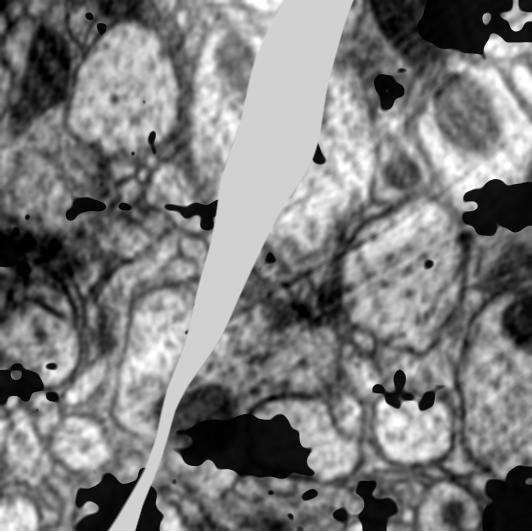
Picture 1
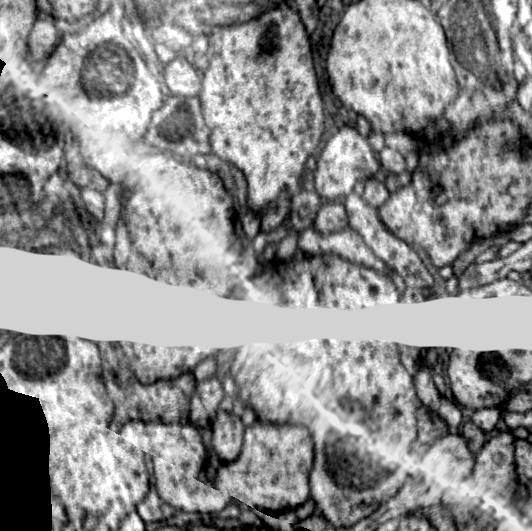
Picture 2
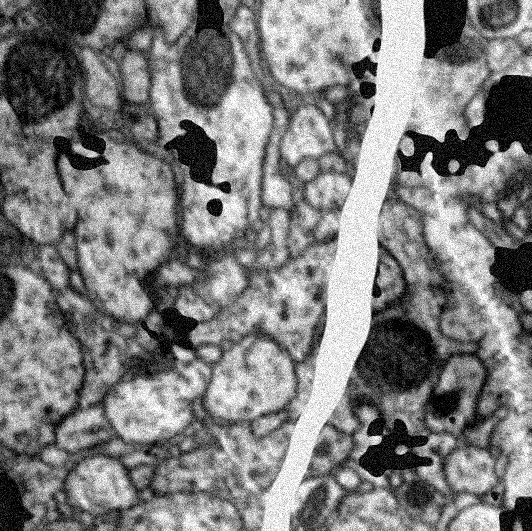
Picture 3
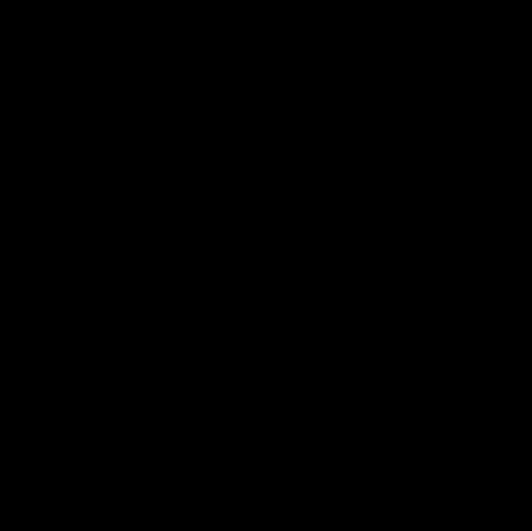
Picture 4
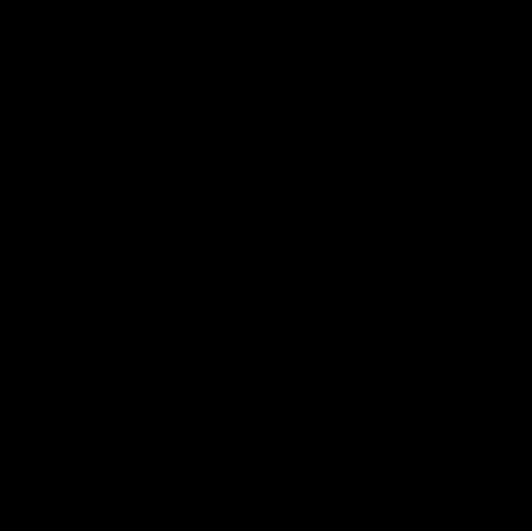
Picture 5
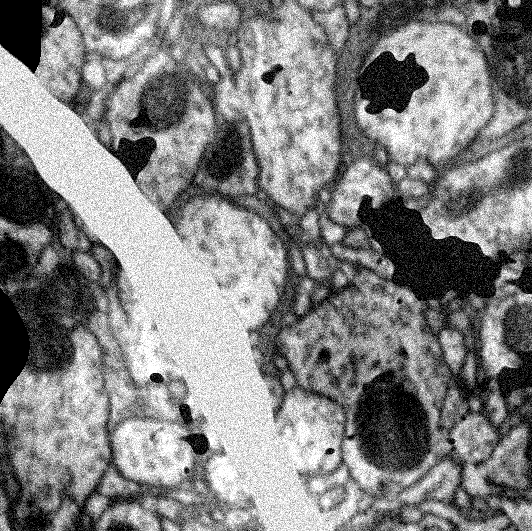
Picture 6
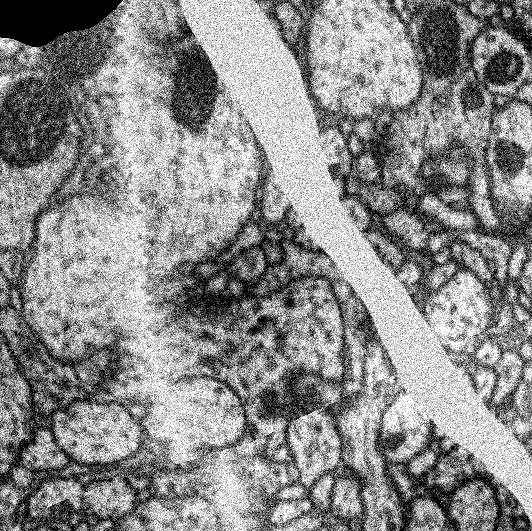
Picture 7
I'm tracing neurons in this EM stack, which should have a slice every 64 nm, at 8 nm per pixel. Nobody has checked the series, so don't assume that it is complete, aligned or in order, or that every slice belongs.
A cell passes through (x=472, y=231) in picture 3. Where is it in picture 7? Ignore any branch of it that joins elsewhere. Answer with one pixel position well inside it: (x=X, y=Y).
(x=458, y=314)

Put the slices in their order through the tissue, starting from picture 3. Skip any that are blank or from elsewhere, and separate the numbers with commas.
3, 7, 1, 2, 6

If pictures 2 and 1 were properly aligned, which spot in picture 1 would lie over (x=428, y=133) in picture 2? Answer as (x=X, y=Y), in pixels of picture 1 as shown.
(x=92, y=158)

